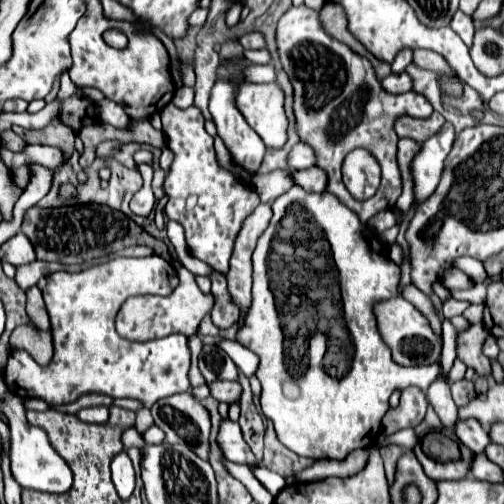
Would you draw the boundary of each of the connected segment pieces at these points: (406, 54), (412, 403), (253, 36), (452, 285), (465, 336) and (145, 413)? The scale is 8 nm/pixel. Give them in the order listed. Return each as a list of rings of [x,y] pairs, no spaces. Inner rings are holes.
[[[404,49],[404,51],[394,59],[394,63],[392,63],[392,73],[402,73],[402,71],[410,65],[410,61],[412,61],[412,51]]]
[[[416,387],[404,389],[400,395],[400,405],[384,415],[382,431],[386,435],[392,435],[404,427],[416,427],[424,419],[426,407],[428,407],[428,401],[422,389],[416,389]]]
[[[246,33],[238,39],[238,43],[244,49],[264,49],[264,39],[262,39],[260,33]]]
[[[456,267],[446,271],[442,281],[444,281],[444,287],[448,287],[452,291],[456,291],[456,289],[470,289],[472,287],[472,279],[466,273],[462,273],[460,269],[456,269]]]
[[[470,325],[468,331],[464,331],[458,337],[458,357],[474,369],[476,377],[484,377],[484,375],[492,375],[492,363],[488,357],[482,355],[482,343],[488,337],[486,327],[476,327]]]
[[[142,407],[142,409],[136,411],[136,425],[134,425],[134,427],[136,427],[140,433],[142,433],[146,427],[150,427],[152,423],[154,423],[154,421],[152,421],[152,415],[150,415],[148,409]]]

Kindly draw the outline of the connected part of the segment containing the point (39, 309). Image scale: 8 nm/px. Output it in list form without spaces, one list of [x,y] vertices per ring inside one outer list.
[[[32,287],[26,291],[26,313],[28,317],[34,321],[34,325],[40,331],[48,331],[50,329],[50,321],[48,321],[48,313],[44,307],[44,299],[38,287]]]

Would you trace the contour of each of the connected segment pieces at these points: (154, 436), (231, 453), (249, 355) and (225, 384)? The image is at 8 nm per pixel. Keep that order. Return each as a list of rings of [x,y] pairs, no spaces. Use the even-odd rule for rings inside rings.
[[[152,425],[150,429],[146,429],[144,433],[142,433],[142,439],[146,441],[146,443],[162,443],[164,441],[164,431],[162,429],[158,429],[156,425]]]
[[[222,419],[216,443],[226,459],[236,461],[236,463],[244,463],[244,465],[256,465],[256,459],[254,459],[252,451],[248,449],[248,445],[240,433],[240,425],[236,421]]]
[[[222,341],[222,343],[217,344],[217,347],[224,349],[224,351],[230,355],[230,359],[236,363],[236,367],[238,367],[246,377],[250,377],[250,375],[256,373],[258,357],[256,357],[250,349],[246,349],[246,347],[240,345],[238,341]]]
[[[210,381],[206,383],[210,387],[210,395],[216,401],[226,401],[226,403],[234,403],[240,399],[242,395],[242,387],[236,381]]]

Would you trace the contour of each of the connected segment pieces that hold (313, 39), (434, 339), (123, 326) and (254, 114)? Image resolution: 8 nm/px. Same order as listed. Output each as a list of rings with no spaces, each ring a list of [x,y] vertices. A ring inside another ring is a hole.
[[[304,5],[300,7],[290,7],[278,21],[276,27],[276,45],[278,45],[278,57],[284,67],[284,71],[290,77],[290,83],[294,87],[294,117],[296,117],[296,133],[302,143],[310,145],[312,151],[316,151],[316,167],[324,169],[328,173],[328,185],[326,191],[336,195],[346,207],[350,207],[362,223],[366,223],[370,217],[384,209],[392,209],[400,189],[400,171],[396,165],[396,143],[398,137],[394,133],[394,121],[402,115],[408,117],[430,117],[432,115],[432,105],[426,97],[408,91],[404,95],[390,95],[390,111],[384,111],[382,117],[368,121],[360,103],[362,95],[374,93],[382,99],[384,89],[376,81],[374,69],[366,57],[360,57],[352,53],[344,43],[332,39],[330,35],[324,33],[320,21],[318,21],[318,11],[308,9]],[[352,63],[362,63],[366,69],[366,87],[354,87],[350,83],[350,69]],[[352,149],[368,149],[376,161],[380,163],[382,169],[382,183],[378,191],[364,201],[356,201],[348,189],[342,183],[342,161]]]
[[[392,297],[386,301],[378,301],[374,305],[374,315],[378,319],[378,333],[382,341],[392,351],[392,359],[400,365],[432,365],[440,355],[440,337],[434,335],[428,321],[420,315],[420,311],[408,303],[404,297]]]
[[[182,267],[178,271],[178,277],[180,277],[180,285],[168,297],[138,295],[138,297],[126,299],[116,317],[116,331],[130,341],[150,341],[150,339],[160,339],[160,337],[166,337],[172,333],[182,333],[186,337],[196,334],[202,317],[206,313],[210,313],[210,309],[212,309],[214,297],[204,295],[198,289],[195,276],[188,269]]]
[[[240,81],[236,107],[266,147],[284,147],[288,119],[284,113],[284,93],[276,83],[256,85]]]

